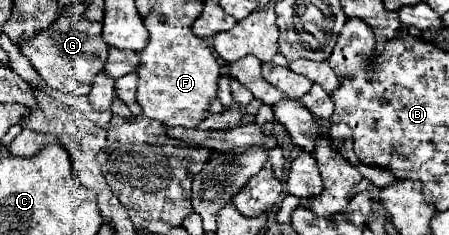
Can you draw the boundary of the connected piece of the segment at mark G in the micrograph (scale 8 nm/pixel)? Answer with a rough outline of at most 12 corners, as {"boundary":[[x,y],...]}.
{"boundary":[[57,18],[17,46],[49,88],[87,96],[101,22]]}

